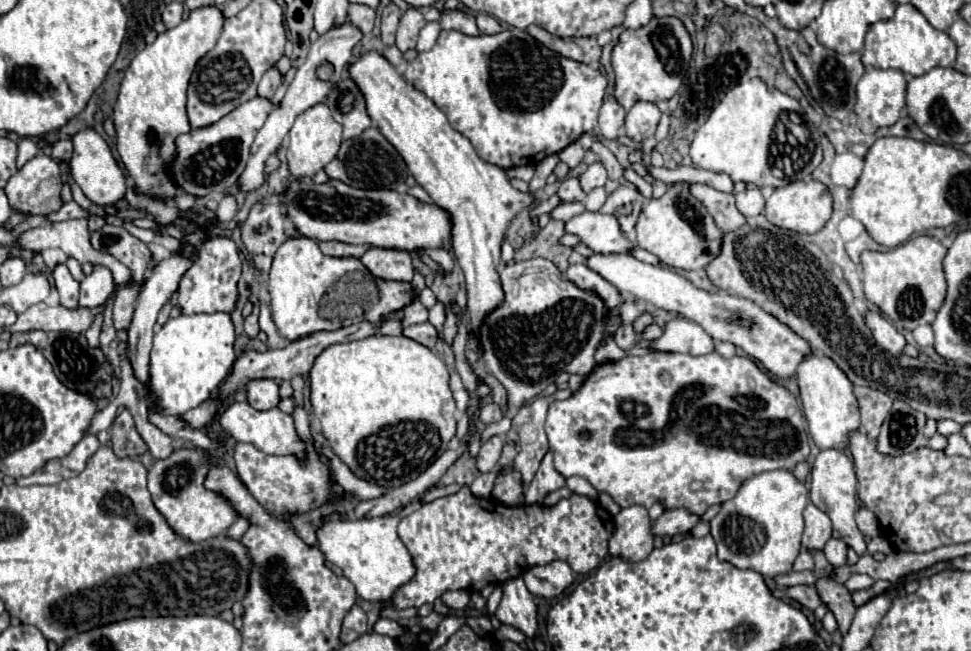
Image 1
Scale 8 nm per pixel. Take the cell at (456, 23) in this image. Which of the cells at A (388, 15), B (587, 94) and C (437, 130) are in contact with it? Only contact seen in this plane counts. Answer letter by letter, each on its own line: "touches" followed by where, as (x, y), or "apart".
A: apart
B: touches (461, 32)
C: apart

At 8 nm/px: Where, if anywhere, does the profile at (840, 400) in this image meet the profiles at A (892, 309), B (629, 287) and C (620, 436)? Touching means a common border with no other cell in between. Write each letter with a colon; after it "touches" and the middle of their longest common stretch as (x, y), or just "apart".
A: apart
B: touches (799, 363)
C: touches (805, 418)

